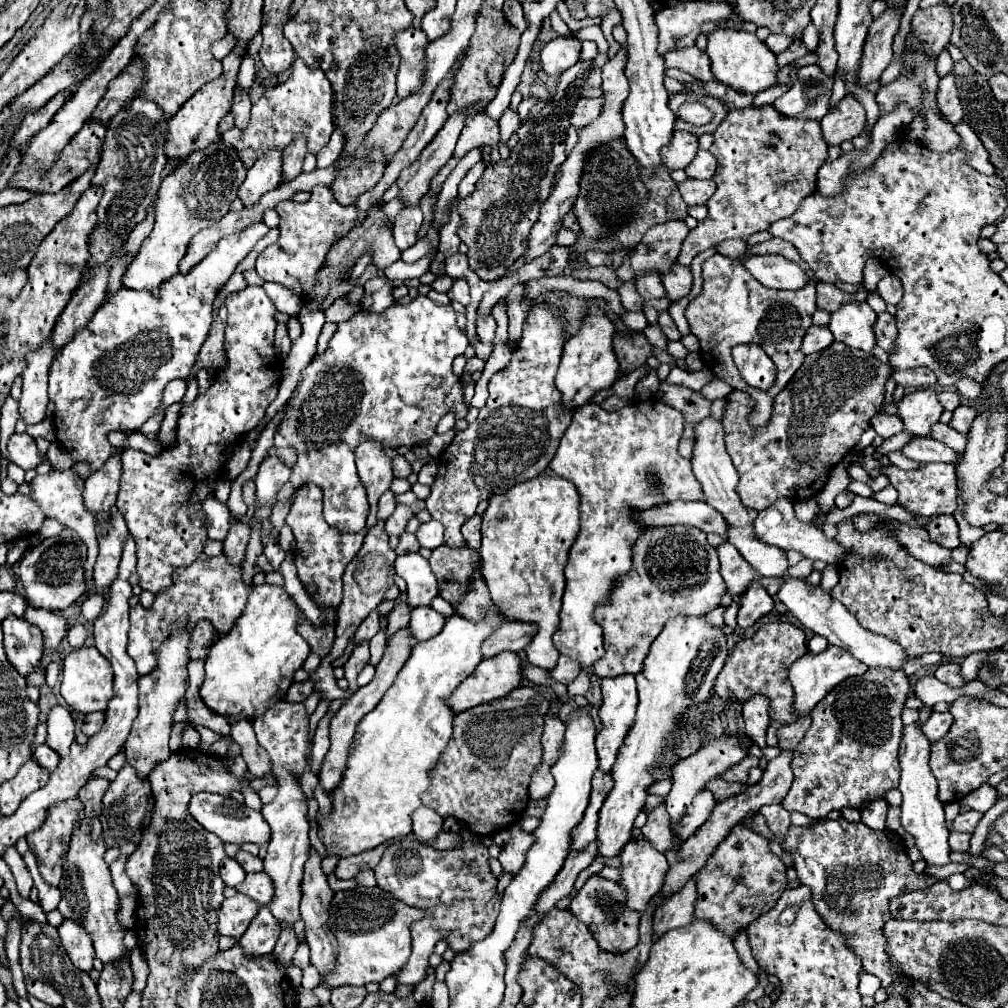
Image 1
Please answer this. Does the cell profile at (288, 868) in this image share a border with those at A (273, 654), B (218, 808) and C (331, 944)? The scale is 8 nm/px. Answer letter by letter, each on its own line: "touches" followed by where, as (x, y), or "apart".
A: touches (268, 709)
B: touches (267, 824)
C: touches (301, 881)

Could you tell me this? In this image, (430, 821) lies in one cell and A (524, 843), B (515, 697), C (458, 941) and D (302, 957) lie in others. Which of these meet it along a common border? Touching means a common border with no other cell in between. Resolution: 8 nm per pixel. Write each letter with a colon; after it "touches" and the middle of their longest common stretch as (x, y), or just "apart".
A: apart
B: touches (434, 810)
C: touches (419, 840)
D: apart

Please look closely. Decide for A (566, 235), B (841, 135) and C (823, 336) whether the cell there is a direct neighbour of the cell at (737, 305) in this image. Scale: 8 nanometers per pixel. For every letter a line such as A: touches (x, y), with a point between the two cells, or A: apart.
A: apart
B: apart
C: touches (802, 340)

